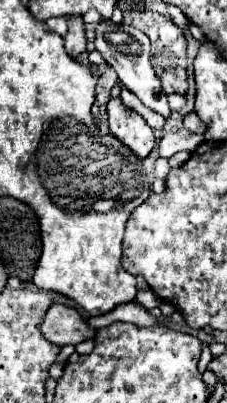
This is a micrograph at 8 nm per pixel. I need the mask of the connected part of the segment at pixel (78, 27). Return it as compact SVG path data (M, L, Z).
M70 16L68 18L68 34L64 36L64 42L66 42L66 50L74 58L78 58L82 52L86 52L84 30L86 30L86 26L82 22L82 16Z

